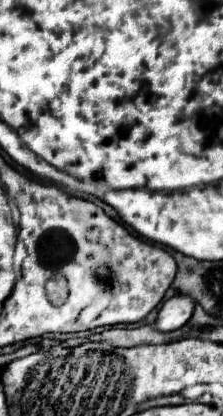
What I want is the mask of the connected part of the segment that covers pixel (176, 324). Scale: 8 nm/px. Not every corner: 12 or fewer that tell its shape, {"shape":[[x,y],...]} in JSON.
{"shape":[[185,295],[167,299],[155,329],[169,331],[191,319],[195,301]]}

